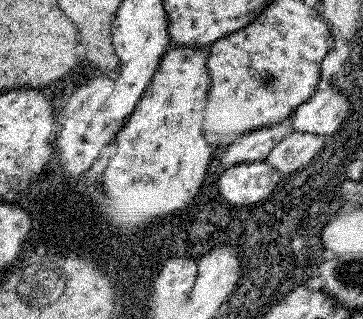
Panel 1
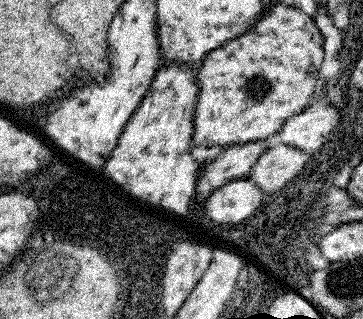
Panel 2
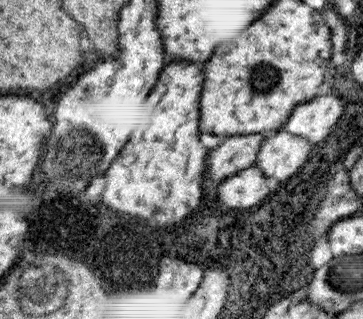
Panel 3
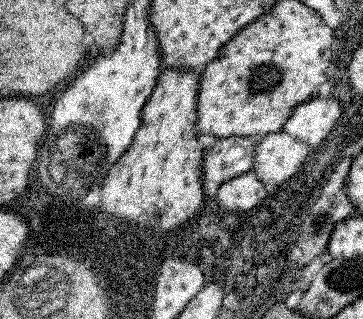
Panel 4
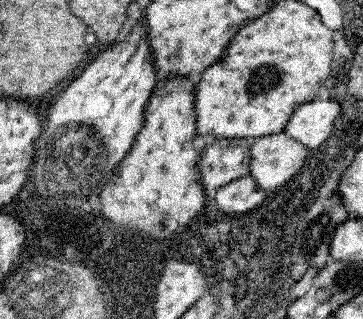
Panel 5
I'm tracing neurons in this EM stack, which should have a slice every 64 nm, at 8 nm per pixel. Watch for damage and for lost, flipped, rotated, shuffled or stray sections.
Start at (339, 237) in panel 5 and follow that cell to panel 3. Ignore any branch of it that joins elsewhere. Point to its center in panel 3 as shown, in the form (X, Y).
(352, 236)

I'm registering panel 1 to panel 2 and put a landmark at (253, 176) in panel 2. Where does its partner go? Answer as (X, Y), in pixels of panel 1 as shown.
(263, 162)

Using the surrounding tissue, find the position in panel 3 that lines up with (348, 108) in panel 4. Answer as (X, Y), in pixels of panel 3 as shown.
(348, 108)

